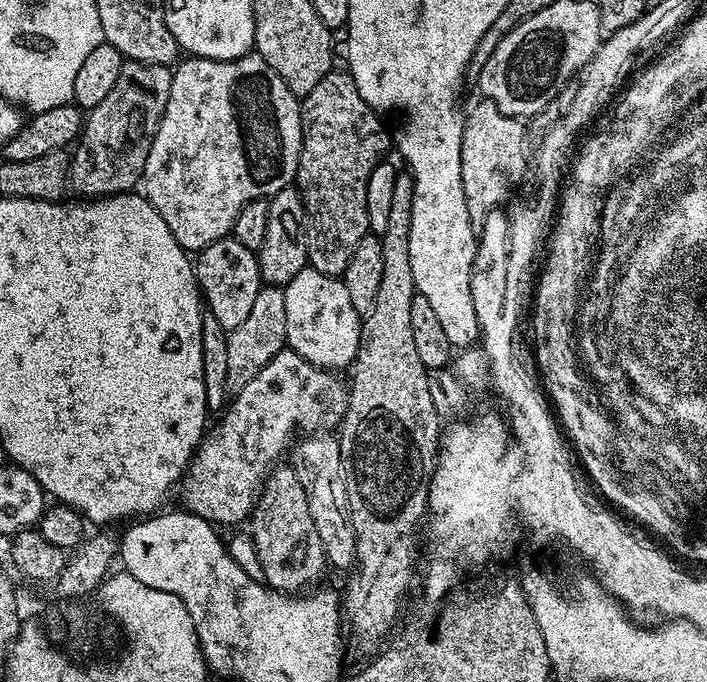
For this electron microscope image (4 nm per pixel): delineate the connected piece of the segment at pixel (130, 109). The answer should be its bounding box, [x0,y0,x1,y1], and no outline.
[68,59,173,197]

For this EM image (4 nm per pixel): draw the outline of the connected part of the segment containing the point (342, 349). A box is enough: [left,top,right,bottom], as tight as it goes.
[283,266,361,370]

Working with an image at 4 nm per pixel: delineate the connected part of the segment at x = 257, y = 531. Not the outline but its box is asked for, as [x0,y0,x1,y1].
[250,466,326,594]

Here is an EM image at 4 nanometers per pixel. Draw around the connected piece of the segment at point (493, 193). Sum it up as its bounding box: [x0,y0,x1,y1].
[462,98,530,230]

